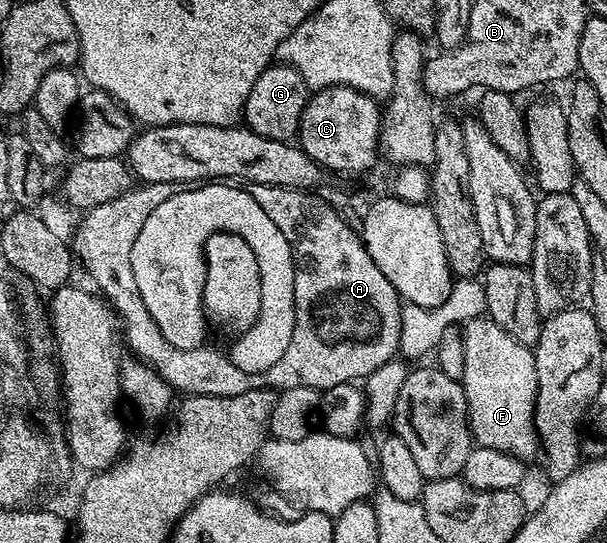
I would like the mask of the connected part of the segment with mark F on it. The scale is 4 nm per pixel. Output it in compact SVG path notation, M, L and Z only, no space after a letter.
M488 316L474 318L465 323L460 330L464 340L464 372L460 379L466 397L466 411L470 417L470 436L479 446L503 450L517 458L530 460L539 453L538 433L534 430L534 405L536 404L536 360L531 347L512 340L500 324Z

